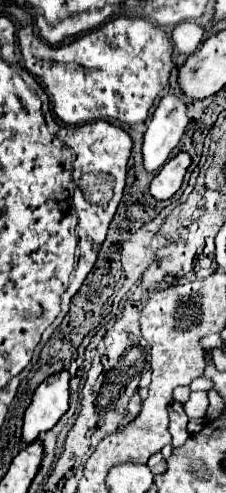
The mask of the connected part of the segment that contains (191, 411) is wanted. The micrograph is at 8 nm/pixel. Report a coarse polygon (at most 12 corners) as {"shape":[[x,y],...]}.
{"shape":[[190,393],[188,417],[206,417],[208,393]]}

